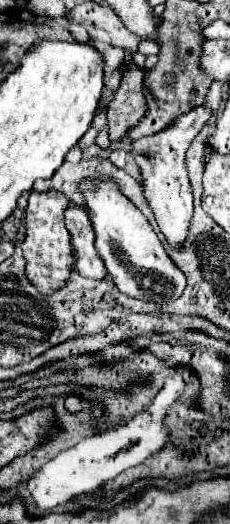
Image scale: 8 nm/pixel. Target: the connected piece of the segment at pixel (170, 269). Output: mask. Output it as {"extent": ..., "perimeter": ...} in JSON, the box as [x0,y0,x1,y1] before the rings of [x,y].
{"extent":[79,175,185,303],"perimeter":[[[105,175],[83,179],[79,191],[85,197],[85,211],[93,223],[95,251],[103,259],[115,287],[121,293],[143,301],[165,303],[177,299],[185,289],[183,271],[167,255],[147,217],[121,193],[117,181]]]}

